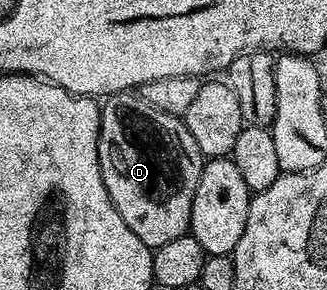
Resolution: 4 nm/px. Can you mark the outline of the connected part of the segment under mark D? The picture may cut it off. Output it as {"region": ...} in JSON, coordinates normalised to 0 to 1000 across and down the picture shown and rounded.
{"region":[[[410,317],[339,324],[306,376],[306,593],[355,731],[379,745],[379,772],[462,855],[572,803],[624,548],[566,417],[465,372]]]}

